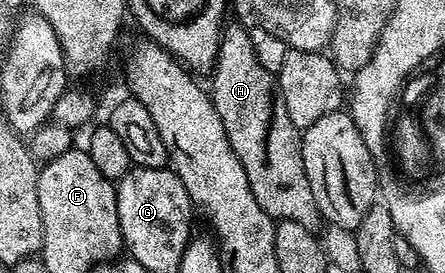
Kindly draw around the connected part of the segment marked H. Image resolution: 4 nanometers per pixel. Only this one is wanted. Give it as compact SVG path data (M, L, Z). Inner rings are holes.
M231 26L220 35L216 65L210 74L210 97L222 120L222 128L226 128L230 148L240 157L254 200L262 204L272 219L282 222L294 220L294 224L302 224L302 228L319 231L322 219L314 192L310 192L310 180L306 180L302 132L286 112L277 75L266 72L266 68L258 64L248 30Z

